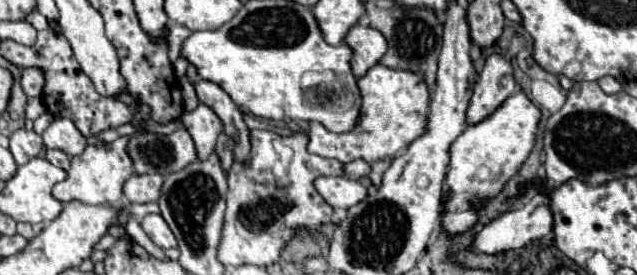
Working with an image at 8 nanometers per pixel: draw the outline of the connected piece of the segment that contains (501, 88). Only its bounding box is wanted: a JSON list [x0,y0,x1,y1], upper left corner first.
[466,53,516,123]

